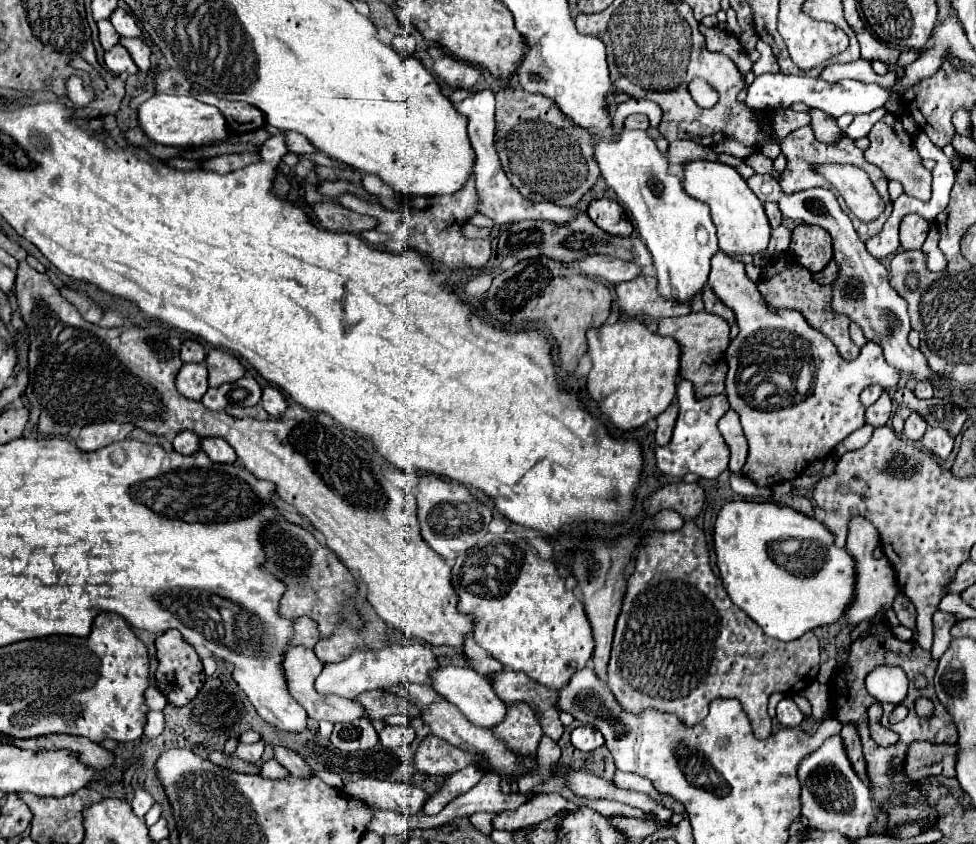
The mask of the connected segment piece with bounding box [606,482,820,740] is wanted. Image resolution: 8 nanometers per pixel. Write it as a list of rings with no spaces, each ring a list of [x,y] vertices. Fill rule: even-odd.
[[[666,484],[654,494],[644,498],[644,512],[648,516],[668,508],[684,518],[684,526],[674,532],[648,532],[646,542],[640,546],[634,572],[628,578],[628,592],[624,596],[622,612],[616,622],[612,654],[608,664],[608,688],[620,702],[624,712],[642,714],[644,710],[672,712],[686,726],[694,726],[704,720],[706,706],[714,698],[736,698],[746,712],[754,736],[758,740],[768,738],[772,732],[772,720],[766,712],[770,694],[774,692],[802,692],[816,682],[820,668],[820,646],[814,632],[806,632],[792,642],[780,642],[766,638],[762,628],[750,620],[740,608],[732,604],[722,582],[710,568],[708,548],[704,532],[696,526],[694,518],[704,508],[704,488],[700,484]],[[704,632],[718,632],[716,638],[704,638]]]

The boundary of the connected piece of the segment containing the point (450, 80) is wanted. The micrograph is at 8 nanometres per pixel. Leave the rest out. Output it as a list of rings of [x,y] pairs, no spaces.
[[[432,46],[428,48],[428,54],[430,58],[434,60],[434,72],[452,88],[472,88],[478,78],[480,78],[480,70],[476,66],[470,66],[470,64],[464,64],[464,62],[458,62],[454,60],[452,56],[444,54],[440,48]]]

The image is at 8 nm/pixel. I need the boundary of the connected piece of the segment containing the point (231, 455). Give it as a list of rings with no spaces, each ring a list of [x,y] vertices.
[[[206,438],[206,440],[202,440],[200,446],[212,462],[218,462],[218,464],[234,464],[236,462],[236,452],[222,438]]]

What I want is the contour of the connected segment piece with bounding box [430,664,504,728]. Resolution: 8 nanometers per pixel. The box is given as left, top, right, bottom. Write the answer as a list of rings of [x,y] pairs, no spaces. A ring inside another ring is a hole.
[[[438,666],[436,670],[430,672],[430,684],[432,688],[446,698],[450,704],[454,704],[472,724],[492,728],[500,718],[504,718],[504,702],[494,694],[492,686],[488,680],[484,680],[476,670],[464,668],[464,666]]]

